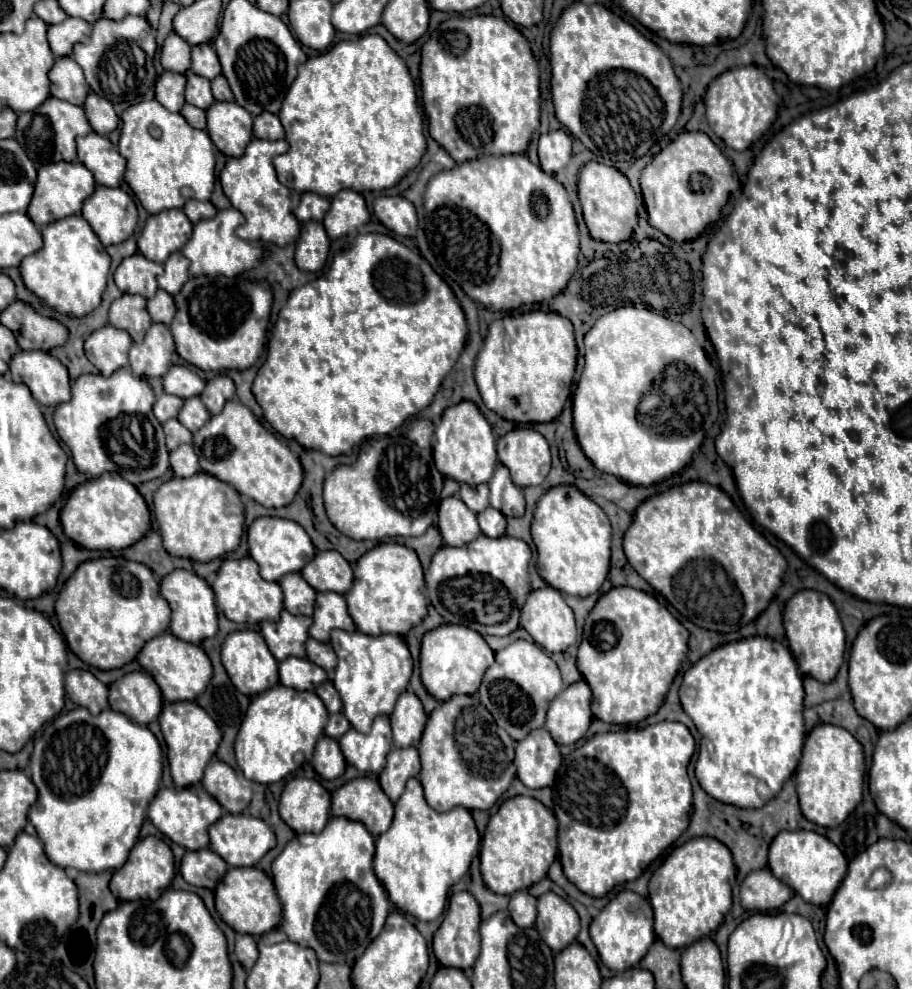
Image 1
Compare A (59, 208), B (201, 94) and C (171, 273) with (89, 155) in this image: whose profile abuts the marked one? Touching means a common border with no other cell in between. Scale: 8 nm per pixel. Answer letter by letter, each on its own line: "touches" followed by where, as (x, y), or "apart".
A: touches (89, 170)
B: apart
C: apart

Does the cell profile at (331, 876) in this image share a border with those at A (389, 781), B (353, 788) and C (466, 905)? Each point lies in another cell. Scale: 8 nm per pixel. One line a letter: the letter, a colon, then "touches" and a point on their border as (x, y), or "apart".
A: apart
B: touches (356, 823)
C: apart

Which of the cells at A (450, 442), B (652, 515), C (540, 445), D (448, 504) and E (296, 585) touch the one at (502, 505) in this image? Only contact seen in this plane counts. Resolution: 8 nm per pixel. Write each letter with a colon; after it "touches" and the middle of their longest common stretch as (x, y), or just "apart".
A: touches (493, 472)
B: apart
C: touches (509, 475)
D: apart
E: apart

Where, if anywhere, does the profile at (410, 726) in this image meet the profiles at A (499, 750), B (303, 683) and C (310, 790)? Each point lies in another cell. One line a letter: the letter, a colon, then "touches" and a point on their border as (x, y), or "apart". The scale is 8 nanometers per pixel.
A: touches (423, 731)
B: apart
C: apart

